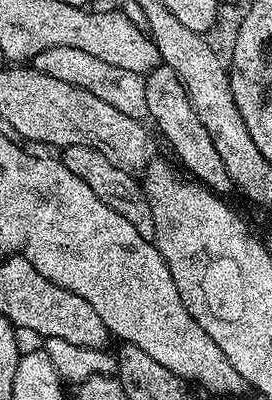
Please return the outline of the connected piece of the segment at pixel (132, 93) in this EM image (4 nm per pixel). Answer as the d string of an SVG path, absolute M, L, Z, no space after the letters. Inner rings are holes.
M54 46L35 54L31 67L39 70L39 74L51 74L51 78L59 78L59 82L71 82L71 86L79 86L83 90L91 90L95 98L103 98L103 102L111 102L115 110L127 114L127 118L144 121L148 117L146 77L139 72L123 70L120 66L111 66L111 62L103 62L103 58L95 58L95 54L87 54L87 50L79 50L75 46Z

